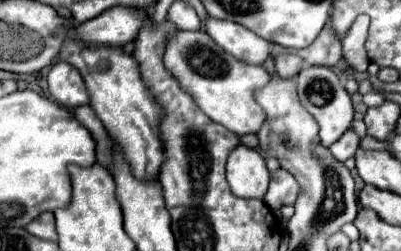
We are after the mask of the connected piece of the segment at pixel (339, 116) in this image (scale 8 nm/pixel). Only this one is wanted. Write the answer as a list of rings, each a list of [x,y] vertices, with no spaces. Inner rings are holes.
[[[307,67],[297,75],[297,91],[299,91],[301,105],[315,117],[315,121],[321,127],[321,131],[319,131],[321,143],[325,147],[331,147],[351,127],[351,121],[353,121],[351,97],[345,91],[343,83],[339,81],[339,77],[329,67]],[[313,95],[317,95],[321,101],[313,99]]]

